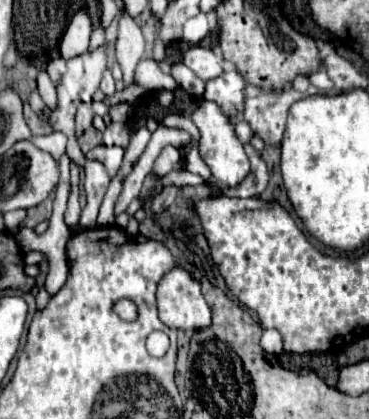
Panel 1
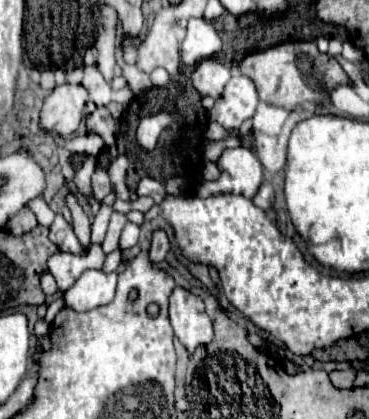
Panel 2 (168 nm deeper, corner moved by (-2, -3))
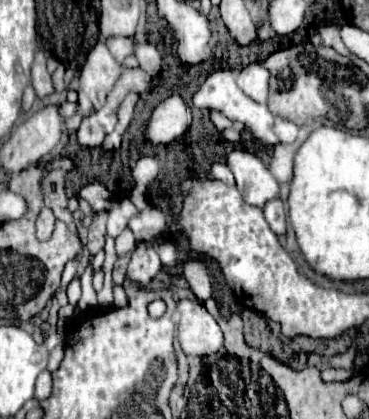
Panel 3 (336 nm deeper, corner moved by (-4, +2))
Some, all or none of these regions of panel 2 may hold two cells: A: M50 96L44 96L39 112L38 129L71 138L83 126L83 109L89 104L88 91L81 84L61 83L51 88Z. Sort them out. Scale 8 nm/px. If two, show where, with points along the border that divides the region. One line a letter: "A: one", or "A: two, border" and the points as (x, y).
A: one

